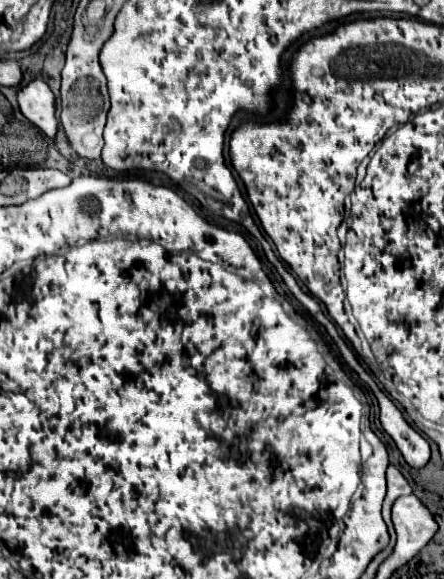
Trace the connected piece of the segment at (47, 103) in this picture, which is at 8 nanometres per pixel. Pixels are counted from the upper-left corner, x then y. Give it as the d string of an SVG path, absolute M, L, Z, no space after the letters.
M35 77L31 83L17 91L17 103L21 113L39 127L47 137L55 137L57 123L55 123L55 97L49 85Z

